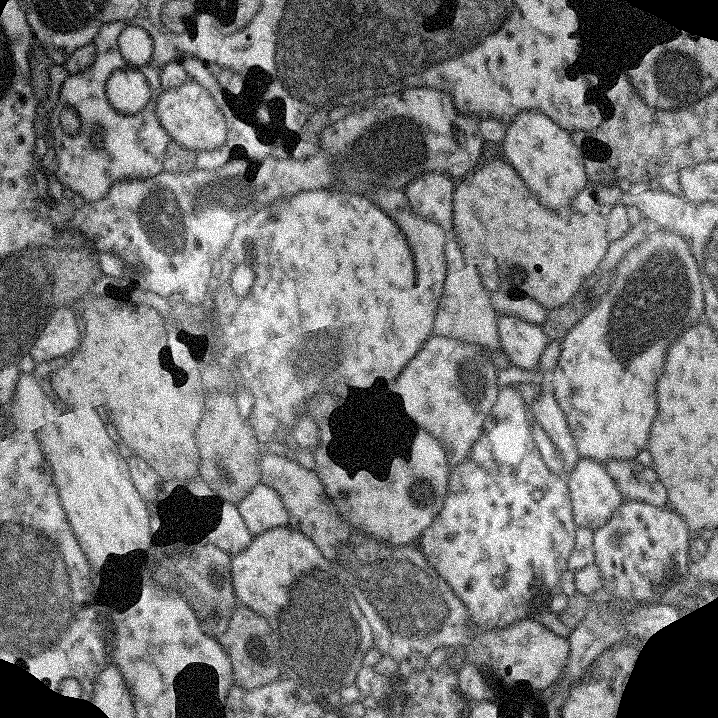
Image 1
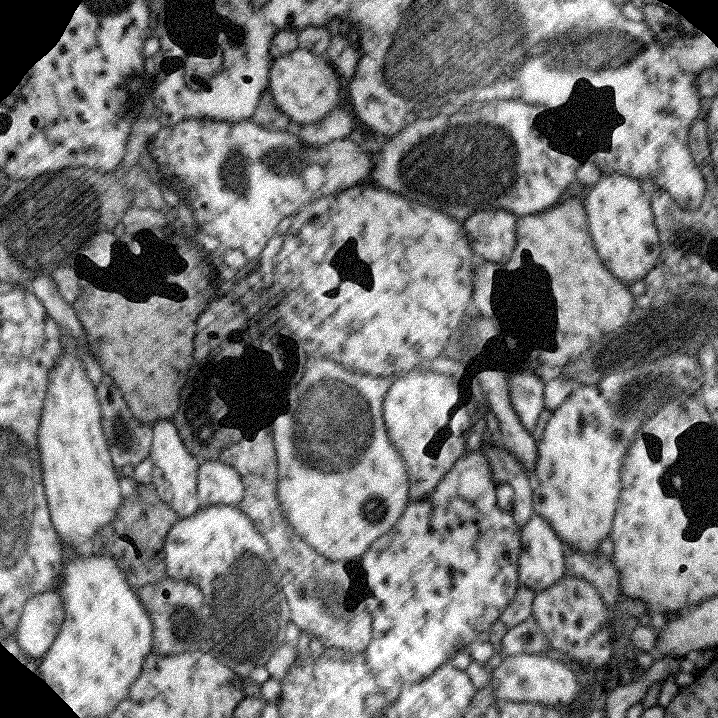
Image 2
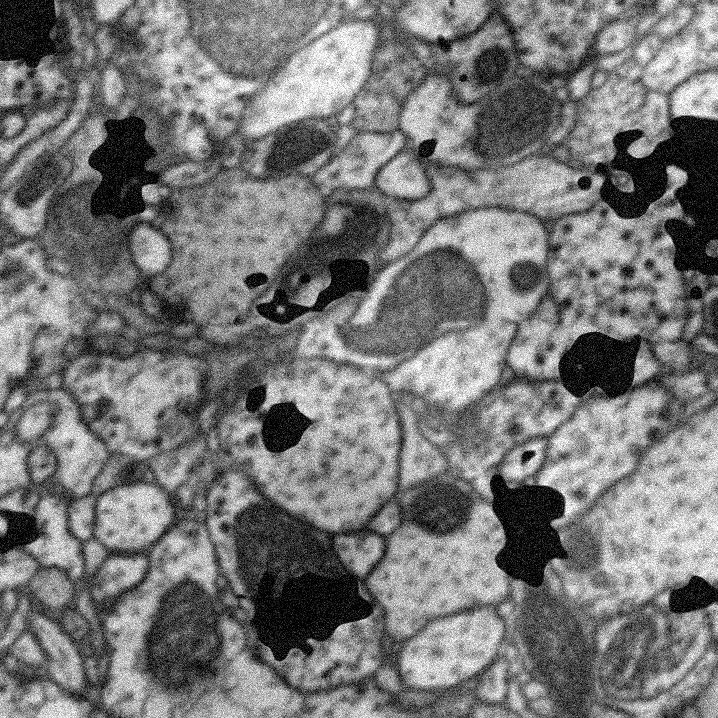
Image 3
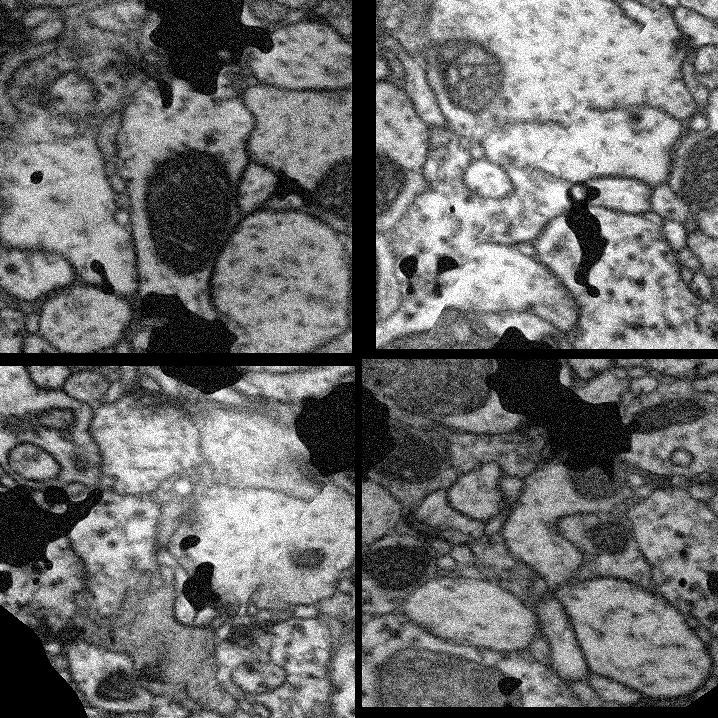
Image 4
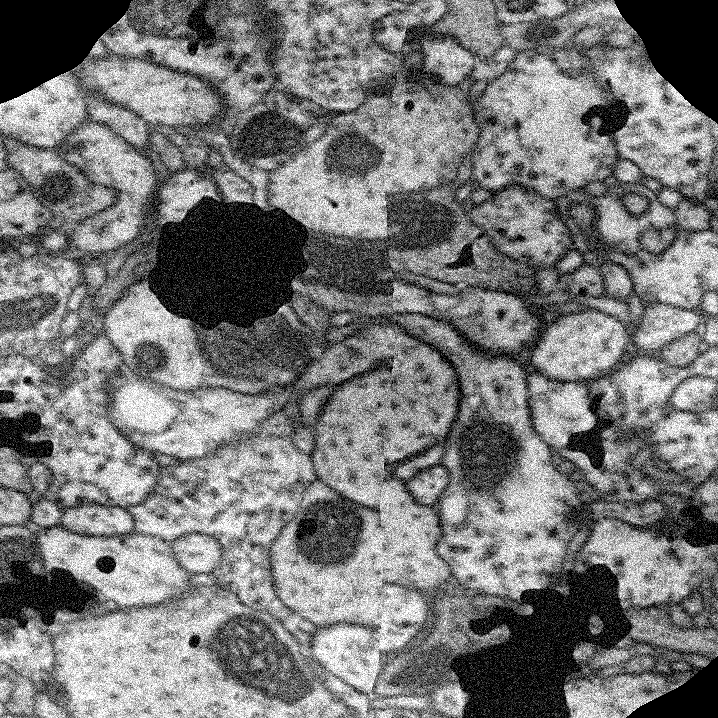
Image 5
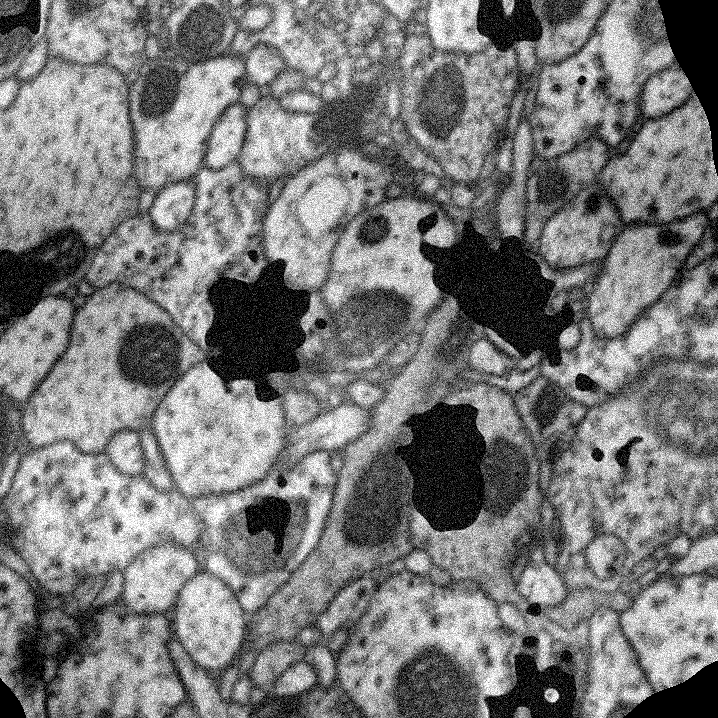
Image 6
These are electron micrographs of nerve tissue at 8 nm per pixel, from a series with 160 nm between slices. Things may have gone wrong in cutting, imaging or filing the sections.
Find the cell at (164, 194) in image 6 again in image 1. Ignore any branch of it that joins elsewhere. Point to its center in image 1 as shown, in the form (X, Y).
(524, 343)

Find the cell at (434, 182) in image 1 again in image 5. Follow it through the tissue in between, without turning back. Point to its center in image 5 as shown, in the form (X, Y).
(426, 487)

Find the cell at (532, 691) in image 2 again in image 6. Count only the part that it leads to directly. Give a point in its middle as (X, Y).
(262, 66)

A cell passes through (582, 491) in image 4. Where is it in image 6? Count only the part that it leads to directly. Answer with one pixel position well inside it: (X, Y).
(582, 233)

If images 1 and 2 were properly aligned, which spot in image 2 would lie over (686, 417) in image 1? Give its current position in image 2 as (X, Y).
(655, 507)

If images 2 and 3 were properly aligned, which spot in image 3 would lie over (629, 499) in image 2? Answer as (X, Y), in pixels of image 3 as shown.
(647, 475)

